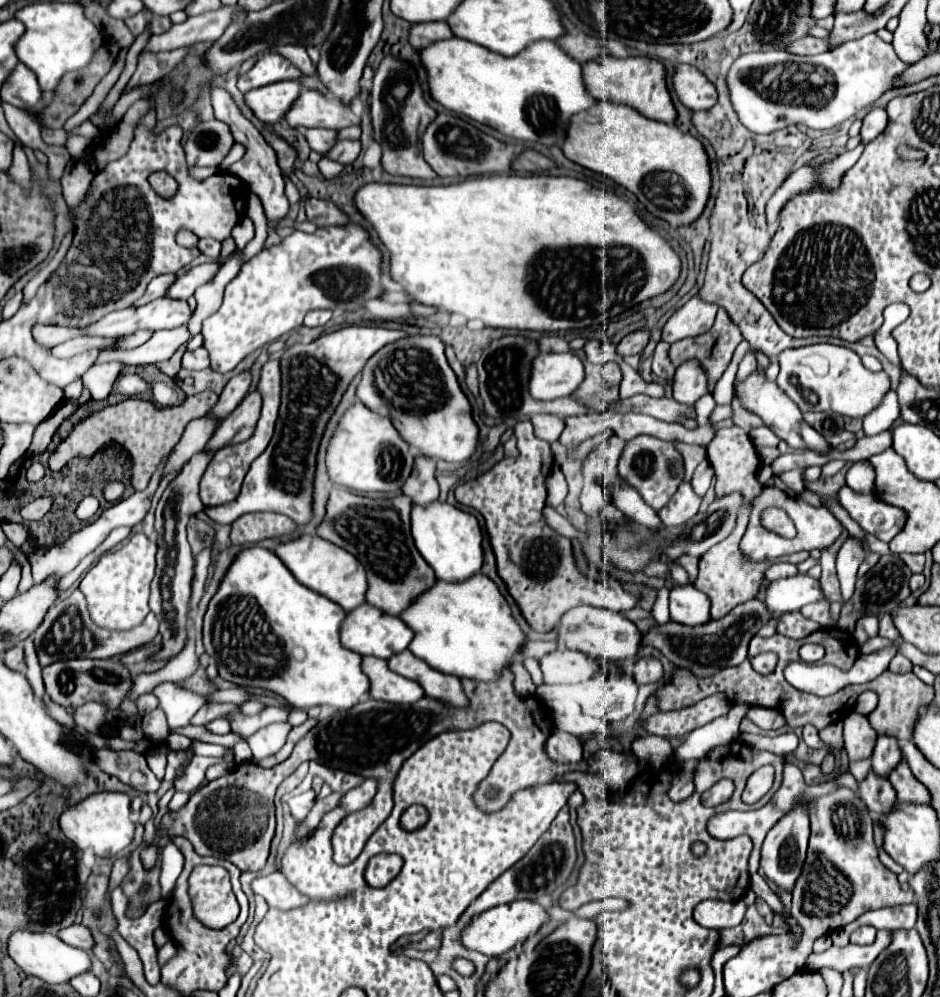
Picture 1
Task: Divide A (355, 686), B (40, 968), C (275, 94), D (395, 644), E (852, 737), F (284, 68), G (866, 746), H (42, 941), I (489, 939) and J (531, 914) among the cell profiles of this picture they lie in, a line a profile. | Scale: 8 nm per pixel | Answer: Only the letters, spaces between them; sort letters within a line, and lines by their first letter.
A
B H
C
D
E G
F
I J

